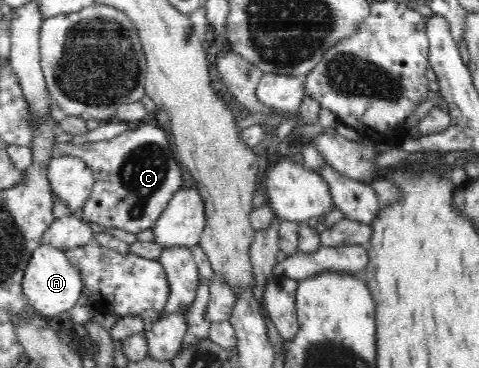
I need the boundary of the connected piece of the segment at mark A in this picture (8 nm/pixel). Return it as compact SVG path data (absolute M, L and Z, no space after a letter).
M41 244L33 251L23 276L22 288L30 307L45 319L59 316L75 307L76 303L83 302L83 282L79 270L71 265L63 251L49 244Z

